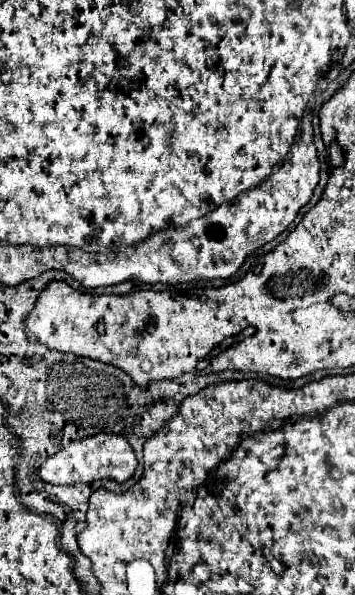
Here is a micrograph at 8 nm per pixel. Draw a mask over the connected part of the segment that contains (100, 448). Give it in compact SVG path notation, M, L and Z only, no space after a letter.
M98 433L86 439L76 439L68 443L62 451L50 455L40 467L40 479L56 485L72 485L72 483L90 483L94 479L116 479L126 481L136 471L136 455L130 443L122 435L114 433Z

